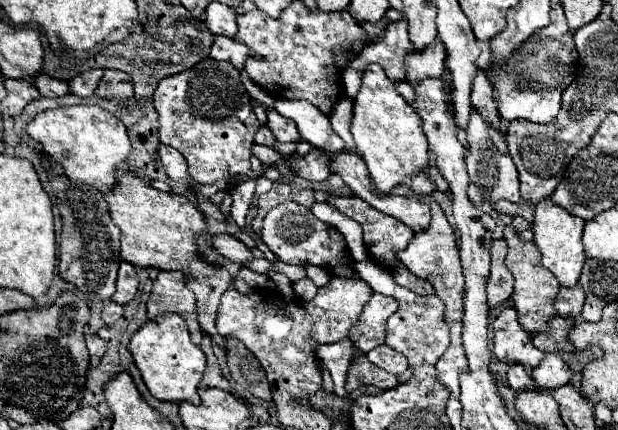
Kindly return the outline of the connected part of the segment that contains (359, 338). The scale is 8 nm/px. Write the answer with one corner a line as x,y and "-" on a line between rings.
375,293
371,303
359,315
355,329
351,329
349,339
355,339
355,345
367,353
369,349
385,343
385,327
387,319
397,311
397,303
385,295

